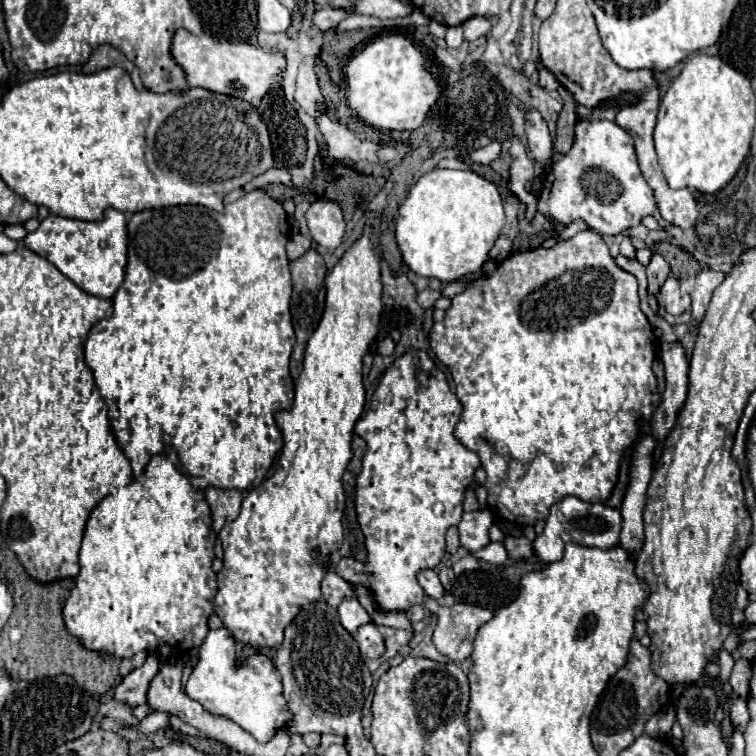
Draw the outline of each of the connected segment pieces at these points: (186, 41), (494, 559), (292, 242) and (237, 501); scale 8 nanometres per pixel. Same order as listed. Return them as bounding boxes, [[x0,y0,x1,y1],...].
[[172,30,286,104],[474,542,508,564],[286,232,310,260],[206,488,244,532]]

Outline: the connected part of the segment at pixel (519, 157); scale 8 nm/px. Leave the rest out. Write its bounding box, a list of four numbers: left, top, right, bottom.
[510,136,536,218]

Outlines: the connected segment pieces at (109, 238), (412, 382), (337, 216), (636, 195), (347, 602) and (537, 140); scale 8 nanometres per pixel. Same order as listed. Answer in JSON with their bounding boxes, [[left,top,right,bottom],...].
[[24,208,126,298],[334,350,480,610],[306,200,346,248],[538,120,656,234],[338,598,370,634],[526,110,552,168]]

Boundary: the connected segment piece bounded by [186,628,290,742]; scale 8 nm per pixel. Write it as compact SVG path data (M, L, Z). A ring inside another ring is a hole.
M228 628L210 630L204 638L198 664L186 684L186 694L198 700L208 712L234 720L258 742L268 742L284 722L290 720L290 712L286 712L286 700L282 696L282 680L274 664L264 654L256 654L242 666L236 666L234 640Z

